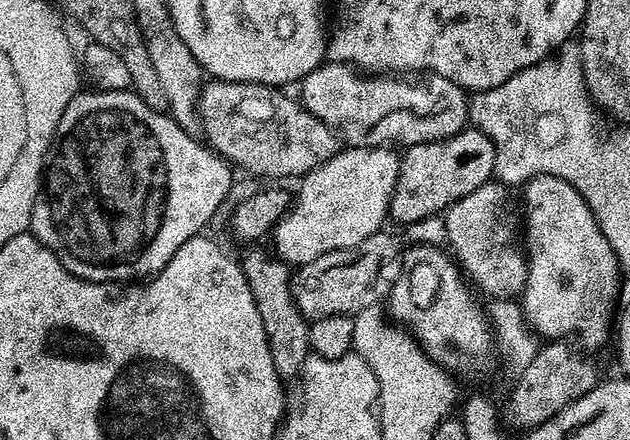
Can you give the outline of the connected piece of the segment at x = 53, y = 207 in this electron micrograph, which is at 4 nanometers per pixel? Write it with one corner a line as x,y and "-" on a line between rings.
95,88
92,91
92,94
76,93
75,98
69,100
69,108
65,108
65,112
57,124
55,139
51,141
51,147
47,150
47,161
43,167
43,181
33,208
30,233
34,234
35,239
41,244
50,246
51,251
61,260
64,268
69,273
76,274
78,278
83,278
86,282
127,284
132,280
142,279
144,276
158,274
165,268
165,264
169,264
169,260
175,255
177,248
181,248
181,244
185,244
185,240
204,233
208,220
220,213
221,207
227,201
227,194
231,190
233,181
232,167
227,159
220,158
210,146
204,144
198,137
185,133
176,124
170,113
149,108
140,100
139,95
130,89
100,90

